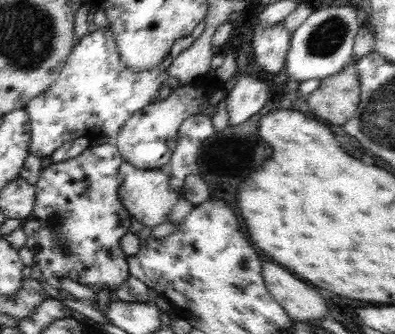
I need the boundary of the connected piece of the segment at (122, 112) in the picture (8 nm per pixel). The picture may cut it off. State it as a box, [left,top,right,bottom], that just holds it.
[23,28,174,158]

